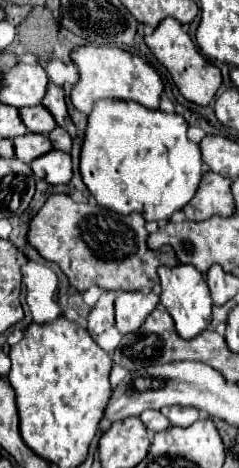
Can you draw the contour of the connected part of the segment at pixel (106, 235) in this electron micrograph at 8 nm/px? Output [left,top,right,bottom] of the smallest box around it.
[27,194,177,292]

